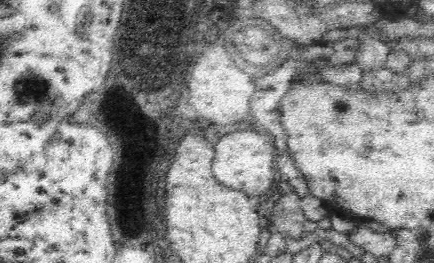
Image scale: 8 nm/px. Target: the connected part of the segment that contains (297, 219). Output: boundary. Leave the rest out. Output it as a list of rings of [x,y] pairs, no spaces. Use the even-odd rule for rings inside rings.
[[[294,192],[282,195],[275,203],[272,211],[271,223],[274,223],[279,233],[284,237],[300,239],[304,236],[306,216],[302,212],[301,198]]]

